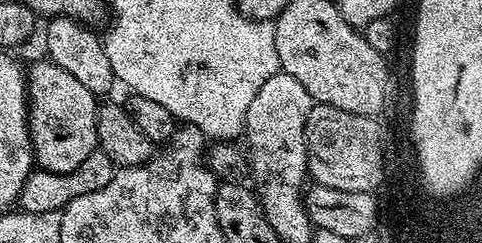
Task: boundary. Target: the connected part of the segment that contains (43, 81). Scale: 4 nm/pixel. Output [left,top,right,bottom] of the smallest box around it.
[28,59,100,173]

